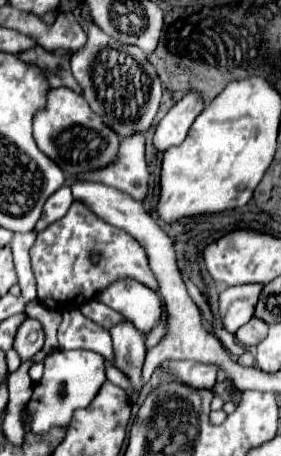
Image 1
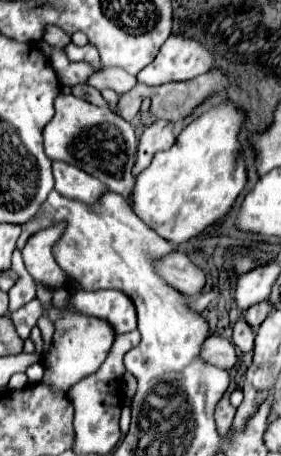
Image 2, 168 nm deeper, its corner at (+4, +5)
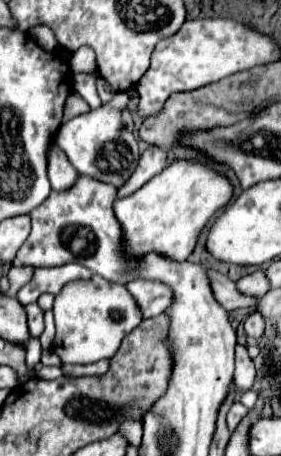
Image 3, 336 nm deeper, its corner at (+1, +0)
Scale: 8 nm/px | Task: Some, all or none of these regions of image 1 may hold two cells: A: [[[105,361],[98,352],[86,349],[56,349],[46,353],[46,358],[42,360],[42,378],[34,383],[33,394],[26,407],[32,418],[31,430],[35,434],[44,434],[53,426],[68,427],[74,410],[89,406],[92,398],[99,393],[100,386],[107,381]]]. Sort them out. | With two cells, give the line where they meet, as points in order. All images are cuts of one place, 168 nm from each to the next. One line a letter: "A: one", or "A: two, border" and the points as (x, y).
A: one

